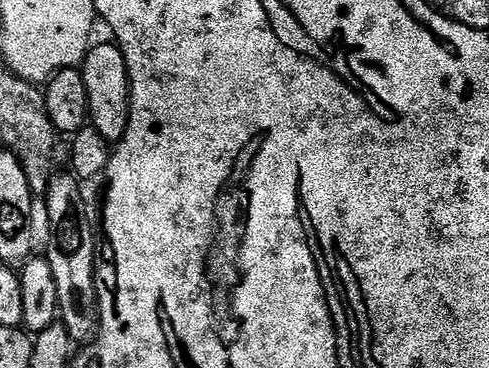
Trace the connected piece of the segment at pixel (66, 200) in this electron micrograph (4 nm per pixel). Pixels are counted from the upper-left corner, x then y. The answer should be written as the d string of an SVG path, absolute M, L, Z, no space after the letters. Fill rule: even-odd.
M58 171L50 178L50 186L46 188L44 194L44 200L46 200L46 221L50 224L50 242L46 245L44 258L48 266L51 267L53 278L56 281L56 299L58 300L58 317L60 318L60 324L68 331L71 341L75 343L81 343L81 341L93 342L98 335L98 292L96 291L96 260L94 261L94 229L90 226L90 213L86 210L86 201L82 198L81 187L83 188L79 179L77 179L72 172L65 171L65 173L62 173L62 171Z

